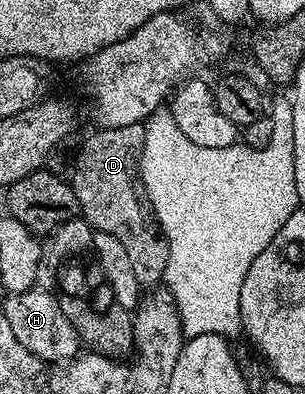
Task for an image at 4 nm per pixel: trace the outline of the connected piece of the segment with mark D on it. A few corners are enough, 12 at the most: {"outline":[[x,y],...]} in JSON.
{"outline":[[144,122],[96,128],[70,175],[93,231],[122,240],[141,287],[168,242],[140,181]]}

